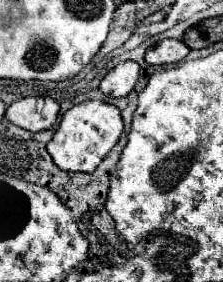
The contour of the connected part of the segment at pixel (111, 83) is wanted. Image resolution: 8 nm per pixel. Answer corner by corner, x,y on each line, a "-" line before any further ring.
123,61
103,77
99,89
103,95
109,97
125,97
133,91
137,79
139,79
139,65
135,61

